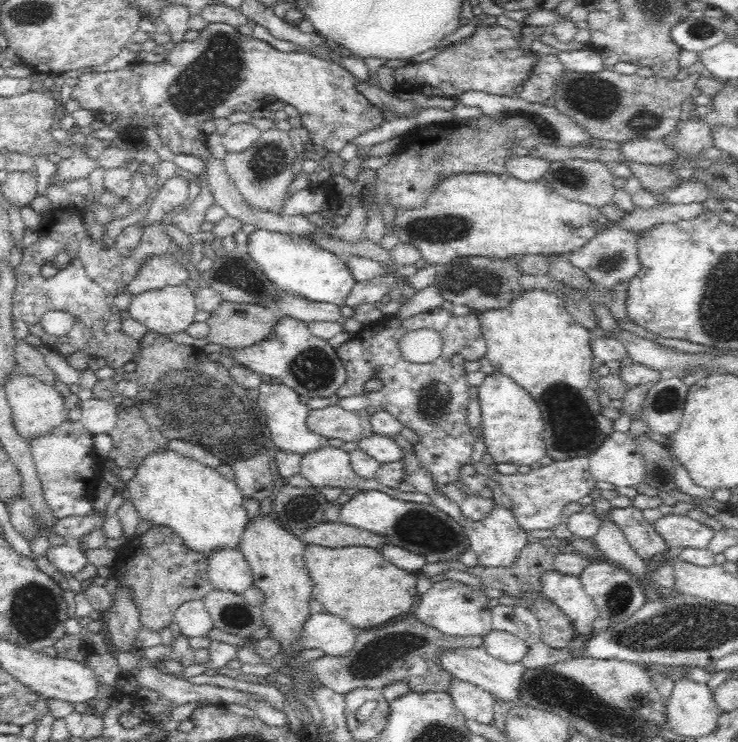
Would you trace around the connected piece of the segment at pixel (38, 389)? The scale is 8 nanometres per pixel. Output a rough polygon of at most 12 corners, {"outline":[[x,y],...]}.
{"outline":[[16,368],[2,385],[21,437],[67,420],[53,384]]}

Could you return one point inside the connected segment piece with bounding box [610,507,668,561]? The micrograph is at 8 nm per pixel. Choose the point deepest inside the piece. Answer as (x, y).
(641, 535)

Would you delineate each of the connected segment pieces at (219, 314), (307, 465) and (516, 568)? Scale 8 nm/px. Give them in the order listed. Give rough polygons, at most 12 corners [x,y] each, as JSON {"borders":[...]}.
{"borders":[[[223,301],[207,319],[225,351],[264,340],[272,309]],[[326,446],[301,458],[299,473],[314,489],[378,490],[396,500],[432,504],[356,475],[349,453]],[[528,543],[510,570],[478,568],[484,587],[520,598],[542,591],[554,569],[544,545]]]}

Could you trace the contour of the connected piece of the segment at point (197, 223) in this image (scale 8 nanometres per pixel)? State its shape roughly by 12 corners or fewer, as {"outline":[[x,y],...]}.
{"outline":[[207,182],[195,201],[171,215],[172,225],[188,235],[202,231],[214,204]]}

